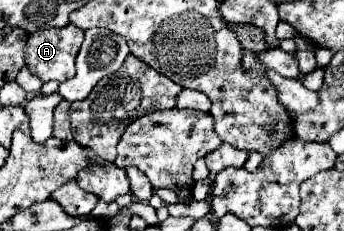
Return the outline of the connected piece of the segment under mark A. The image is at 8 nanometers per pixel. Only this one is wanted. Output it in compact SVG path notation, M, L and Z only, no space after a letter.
M74 24L64 28L46 28L28 34L26 40L26 66L32 74L48 80L64 82L74 78L74 58L82 46L84 32Z

